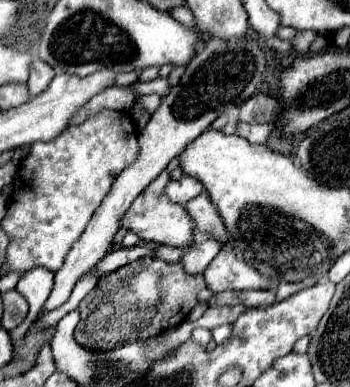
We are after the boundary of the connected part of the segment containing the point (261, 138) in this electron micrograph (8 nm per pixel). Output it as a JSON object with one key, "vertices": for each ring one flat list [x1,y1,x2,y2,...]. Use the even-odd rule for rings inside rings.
{"vertices":[[238,122,238,134,252,144,266,144,270,132,274,130,274,124,244,124]]}

